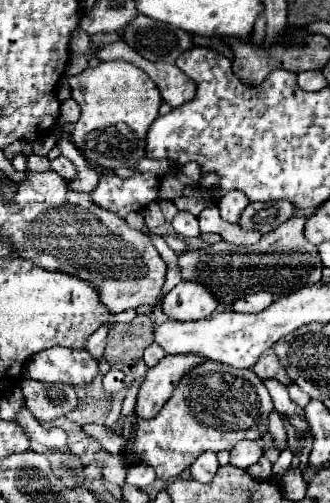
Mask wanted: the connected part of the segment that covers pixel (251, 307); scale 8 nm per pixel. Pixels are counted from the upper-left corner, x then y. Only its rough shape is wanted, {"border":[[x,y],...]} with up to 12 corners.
{"border":[[269,292],[249,294],[233,302],[235,312],[257,314],[273,302]]}

